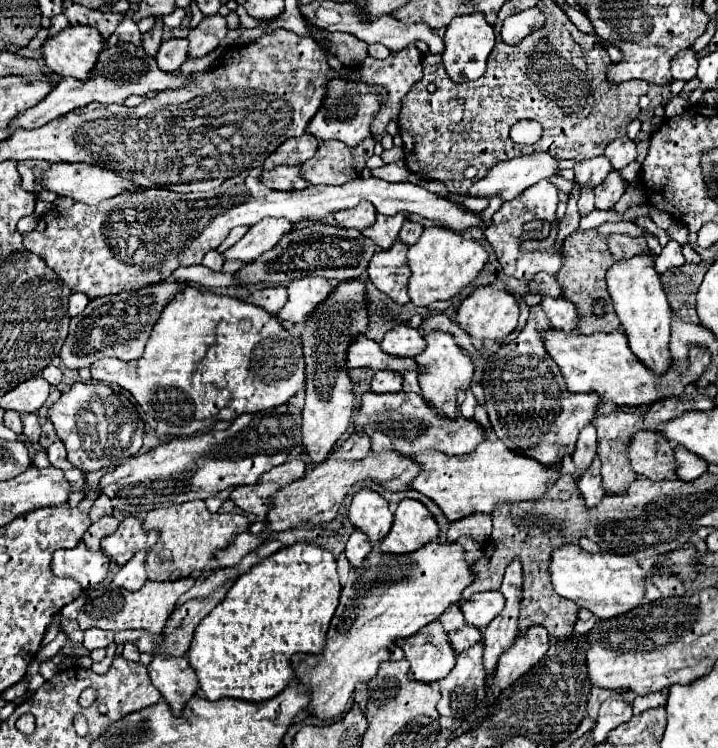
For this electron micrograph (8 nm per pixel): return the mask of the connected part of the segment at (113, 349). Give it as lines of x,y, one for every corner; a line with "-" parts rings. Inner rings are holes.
160,283
152,287
142,287
138,291
126,291
110,297
100,297
90,301
84,315
70,321
70,335
62,345
60,361
68,369
90,367
98,357
118,357
124,361
140,359
144,345
152,331
152,325
160,317
166,303
184,287
184,283

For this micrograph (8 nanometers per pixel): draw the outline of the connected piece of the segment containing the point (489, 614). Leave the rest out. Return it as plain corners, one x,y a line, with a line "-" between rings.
486,591
472,595
466,603
462,603
462,613
468,625
486,627
498,613
504,609
504,597
500,591

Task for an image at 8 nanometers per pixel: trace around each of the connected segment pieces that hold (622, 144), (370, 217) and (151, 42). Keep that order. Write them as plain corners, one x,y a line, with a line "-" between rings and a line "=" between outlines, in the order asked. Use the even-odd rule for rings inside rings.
618,137
618,141
612,141
604,149
604,155
614,169
622,169
628,163
636,161
636,145
628,137
=
362,201
354,209
346,209
346,211
334,213
334,219
336,219
336,223
340,227
362,231
362,229
374,225
374,221
376,221
376,209
374,209
372,203
=
156,17
156,27
148,33
144,33
144,53
150,57
156,57
162,43
162,17

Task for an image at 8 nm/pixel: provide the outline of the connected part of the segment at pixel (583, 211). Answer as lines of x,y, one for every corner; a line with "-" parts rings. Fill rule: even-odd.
586,189
586,193
580,195
580,199
578,199
578,209
580,209
580,215
582,215
582,217
594,211
594,193
592,193
592,191

